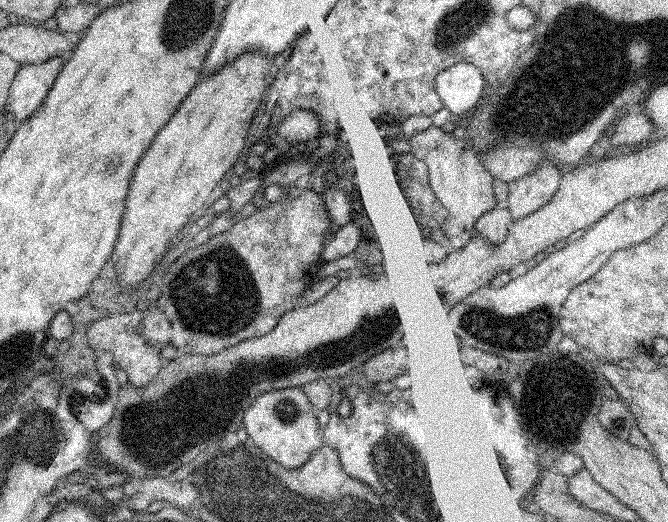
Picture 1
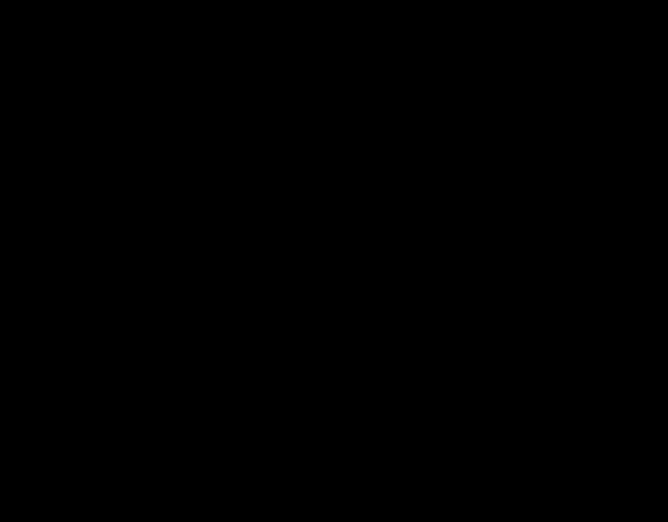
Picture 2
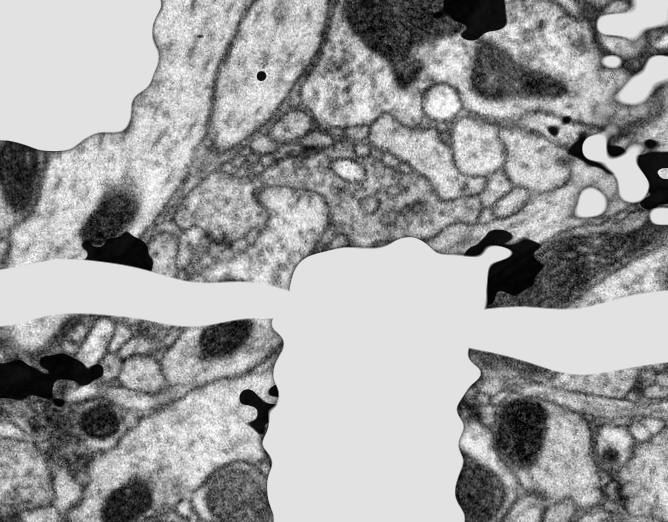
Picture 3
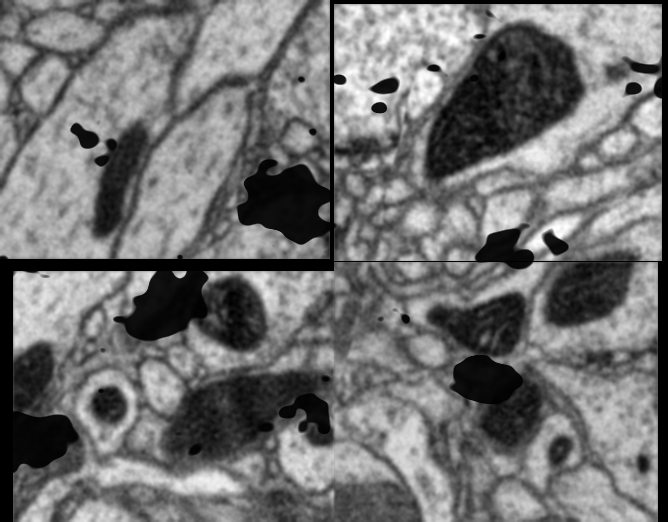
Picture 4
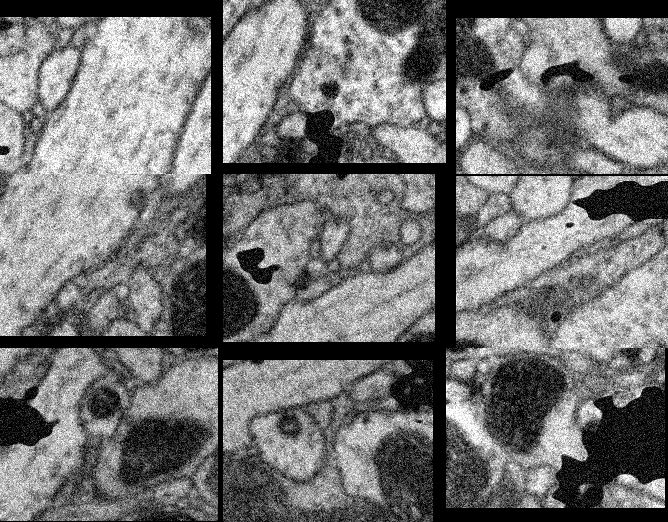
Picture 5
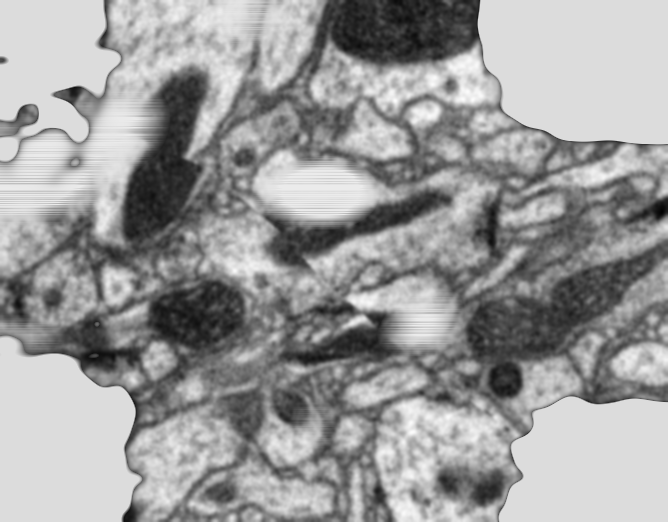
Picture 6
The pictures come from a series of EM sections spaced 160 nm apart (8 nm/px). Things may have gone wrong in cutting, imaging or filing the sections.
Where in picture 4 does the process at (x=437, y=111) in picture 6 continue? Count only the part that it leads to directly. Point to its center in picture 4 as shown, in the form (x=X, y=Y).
(x=425, y=87)

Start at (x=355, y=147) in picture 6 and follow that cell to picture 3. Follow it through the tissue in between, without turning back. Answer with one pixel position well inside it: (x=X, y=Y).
(x=421, y=148)

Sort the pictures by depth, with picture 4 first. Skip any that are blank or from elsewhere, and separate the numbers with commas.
4, 1, 5, 3, 6

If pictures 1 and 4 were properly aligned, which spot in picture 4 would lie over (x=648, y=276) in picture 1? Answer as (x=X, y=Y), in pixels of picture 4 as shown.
(x=628, y=277)

